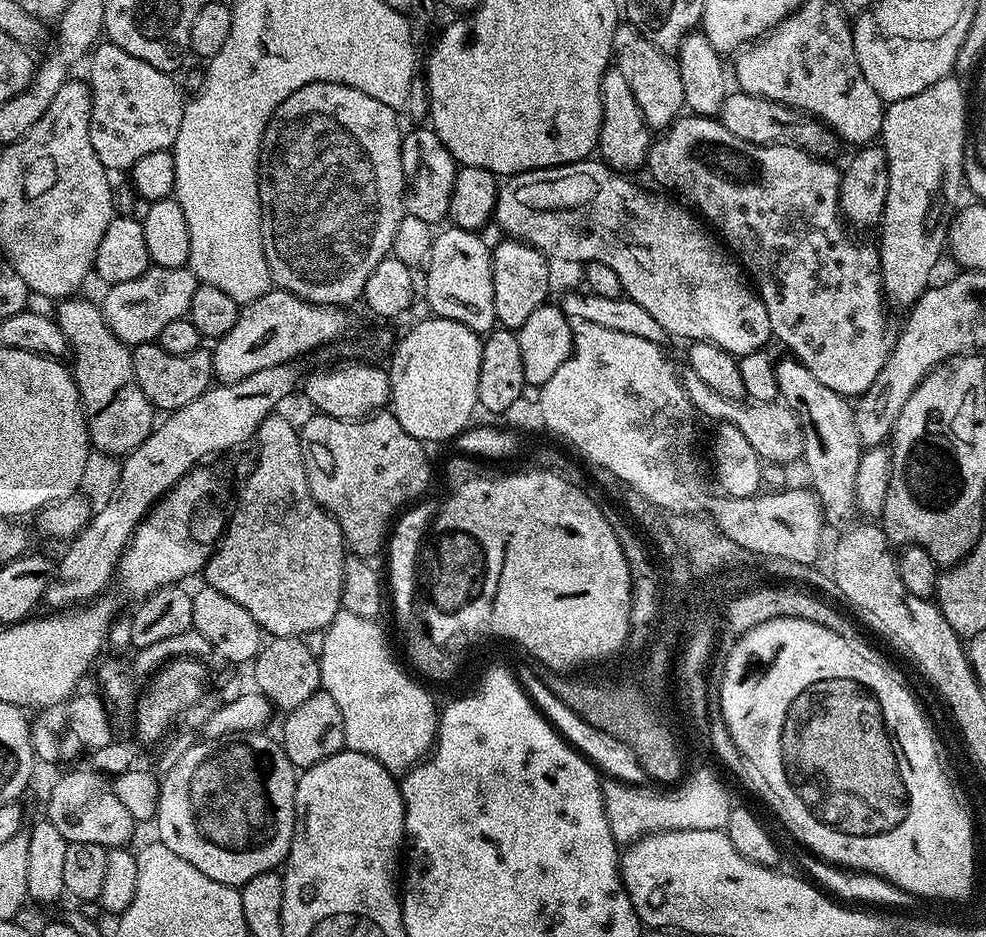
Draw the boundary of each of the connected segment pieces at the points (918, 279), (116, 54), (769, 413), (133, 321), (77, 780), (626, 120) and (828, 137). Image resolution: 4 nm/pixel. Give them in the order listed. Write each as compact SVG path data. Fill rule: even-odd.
M949 74L943 76L938 82L934 82L934 86L930 86L926 90L922 90L922 94L914 94L910 98L902 98L901 100L891 101L885 107L884 117L882 118L882 130L878 137L879 143L882 145L884 153L888 158L888 173L890 174L890 186L886 194L886 202L884 203L884 214L882 217L882 229L884 233L878 239L878 247L880 250L880 282L882 285L883 295L886 297L889 305L897 304L903 310L911 309L916 300L922 293L933 283L932 271L936 268L936 263L940 260L940 255L945 255L946 245L948 243L948 225L953 216L958 211L960 200L960 188L965 183L964 179L964 156L963 150L968 136L968 100L964 97L964 88L955 80L955 75Z
M100 42L91 53L92 76L92 113L86 127L90 130L90 146L94 146L94 154L98 154L98 162L113 173L130 170L146 154L154 154L171 149L178 138L178 126L182 126L186 96L180 93L176 85L176 76L150 66L150 62L142 62L142 58L134 58L134 54L126 54L116 44Z
M687 366L681 367L678 372L682 382L682 390L690 398L692 405L696 407L697 413L709 416L715 422L723 422L738 426L742 434L746 437L746 442L754 446L754 450L759 454L761 461L789 466L795 460L799 461L804 454L804 425L797 413L793 411L787 403L777 402L775 404L753 403L752 408L743 408L743 403L726 398L718 394L718 390L711 388L694 370Z
M149 267L130 282L118 282L107 289L102 307L104 317L115 336L129 346L159 341L162 330L174 318L188 315L190 298L194 298L197 279L191 268Z
M91 770L68 772L53 786L48 796L46 818L69 844L90 842L107 849L125 847L132 831L138 828L130 810L126 810L112 793L109 781L101 773Z
M609 66L604 71L602 82L602 126L600 127L600 143L598 156L609 168L621 174L633 174L643 169L648 162L648 150L654 143L646 118L642 118L642 110L638 110L638 101L634 98L634 90L630 90L630 82L622 69Z
M739 90L729 91L726 102L720 111L719 121L738 138L751 144L791 144L794 148L803 148L817 158L831 157L838 145L838 137L827 124L815 119L801 119L787 104L779 100L767 100L761 96L752 96ZM800 120L804 120L800 124Z

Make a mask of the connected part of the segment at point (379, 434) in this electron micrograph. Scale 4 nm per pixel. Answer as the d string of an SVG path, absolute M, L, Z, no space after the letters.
M381 410L362 420L339 420L333 416L312 414L304 428L302 424L299 433L310 494L336 519L344 535L345 545L355 555L375 557L375 552L385 547L390 525L397 513L425 495L423 492L432 480L428 452L424 449L427 447L406 434L398 418L388 410Z

